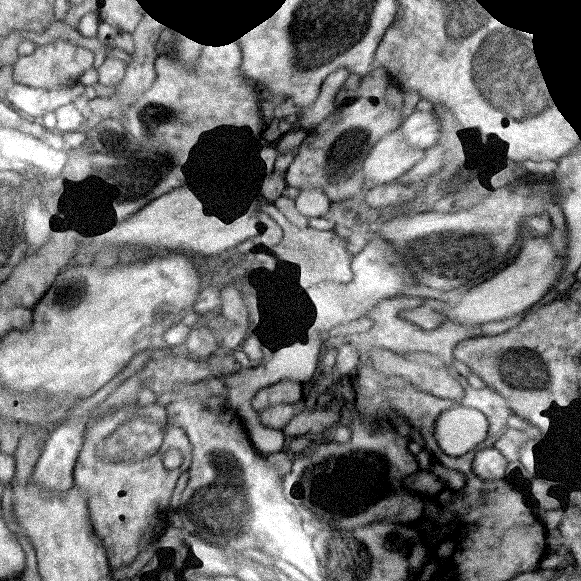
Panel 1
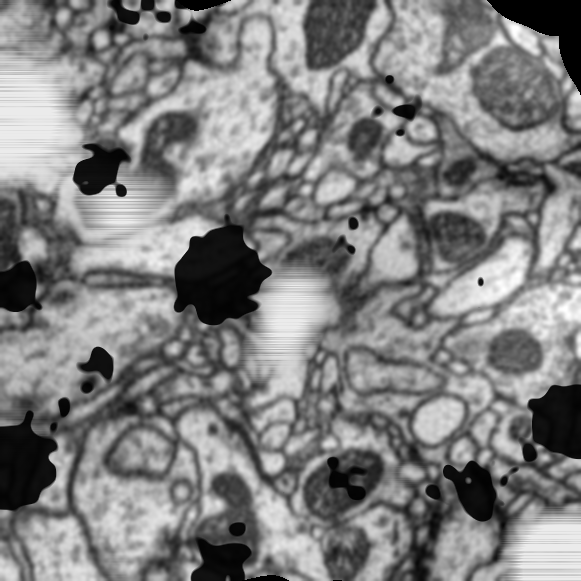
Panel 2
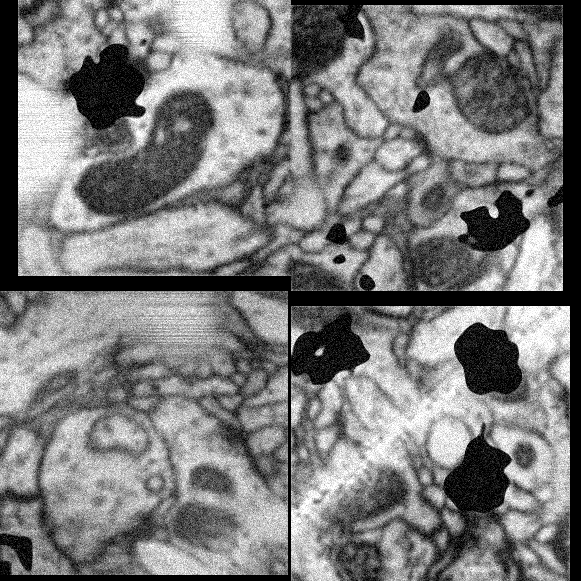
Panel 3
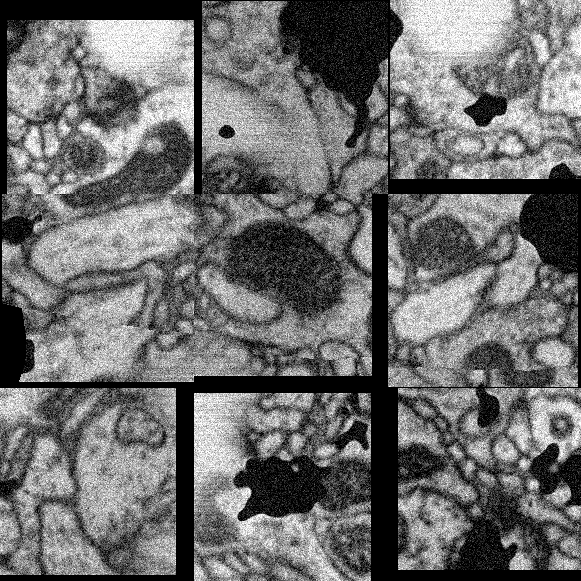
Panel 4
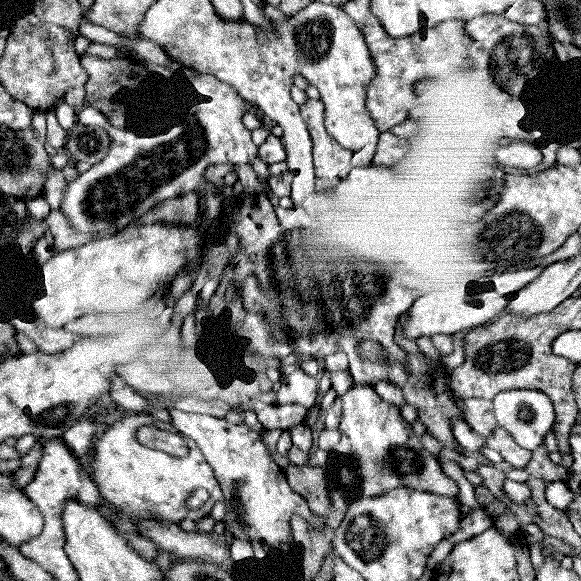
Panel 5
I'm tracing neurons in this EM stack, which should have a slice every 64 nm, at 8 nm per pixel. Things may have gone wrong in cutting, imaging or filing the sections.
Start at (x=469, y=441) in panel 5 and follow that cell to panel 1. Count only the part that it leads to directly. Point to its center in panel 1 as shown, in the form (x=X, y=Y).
(x=489, y=464)

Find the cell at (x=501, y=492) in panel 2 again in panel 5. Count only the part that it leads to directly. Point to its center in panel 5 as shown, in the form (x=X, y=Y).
(x=511, y=353)

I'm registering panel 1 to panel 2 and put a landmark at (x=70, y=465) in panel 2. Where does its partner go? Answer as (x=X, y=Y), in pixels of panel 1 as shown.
(x=71, y=455)

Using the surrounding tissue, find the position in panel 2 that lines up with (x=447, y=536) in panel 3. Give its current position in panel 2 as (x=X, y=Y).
(x=430, y=509)

